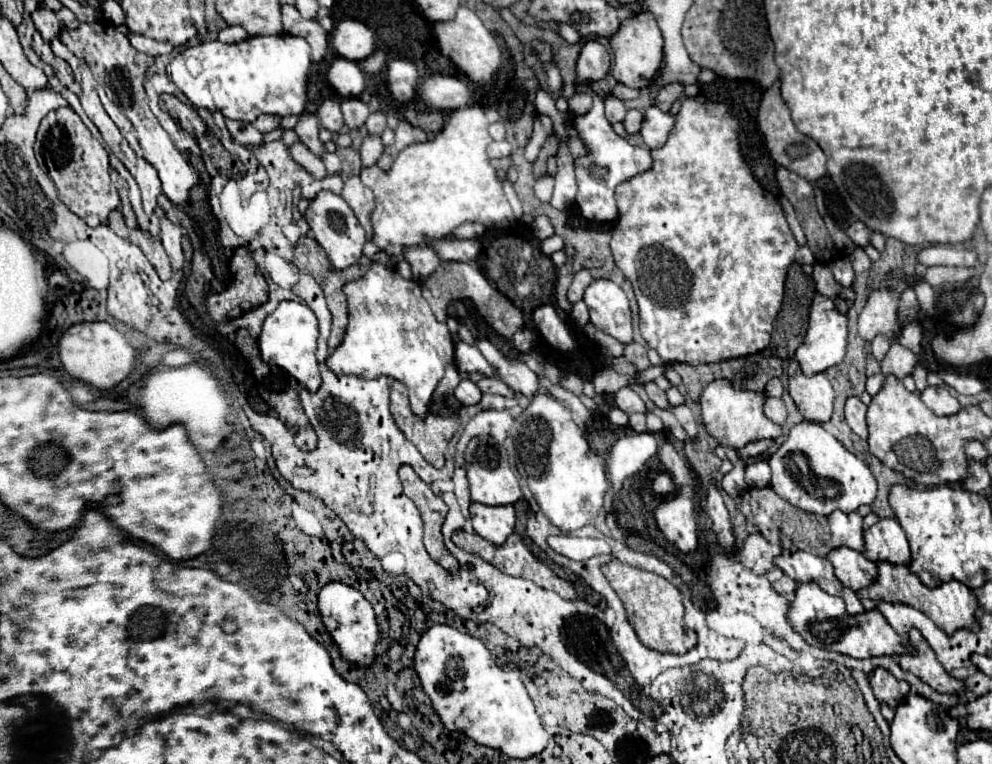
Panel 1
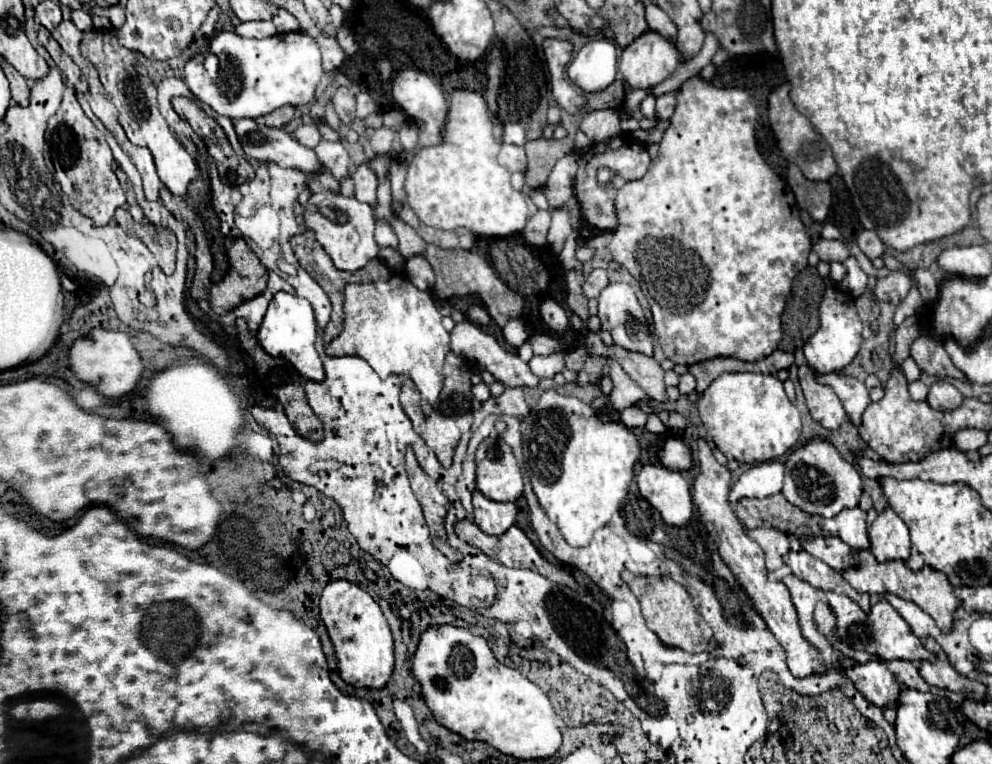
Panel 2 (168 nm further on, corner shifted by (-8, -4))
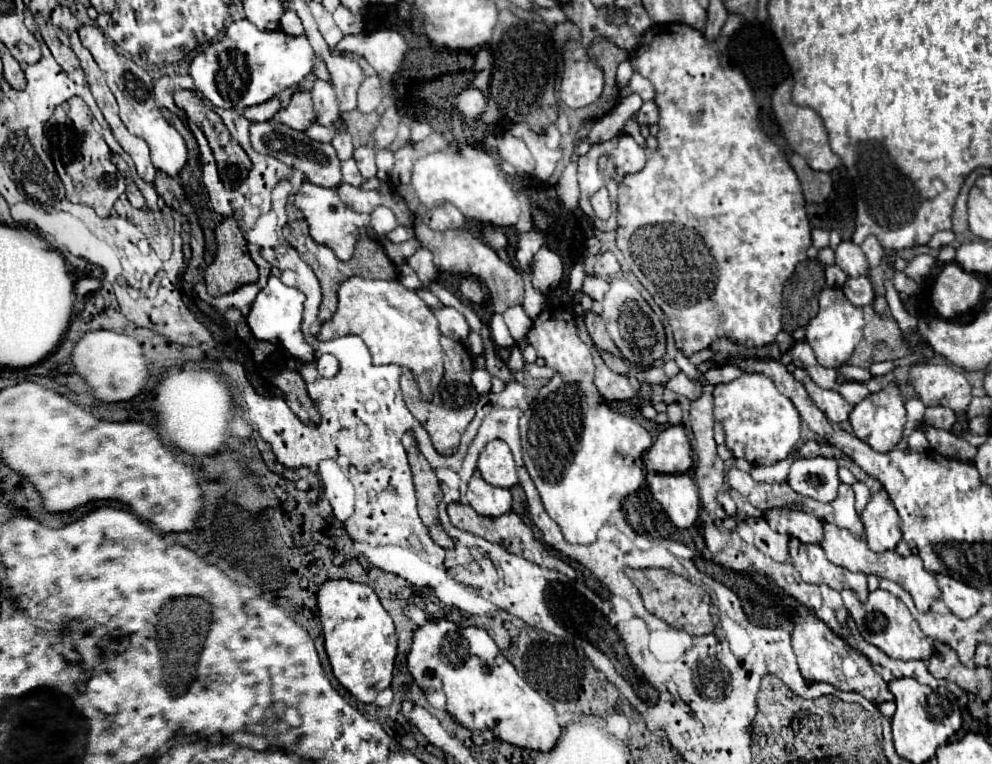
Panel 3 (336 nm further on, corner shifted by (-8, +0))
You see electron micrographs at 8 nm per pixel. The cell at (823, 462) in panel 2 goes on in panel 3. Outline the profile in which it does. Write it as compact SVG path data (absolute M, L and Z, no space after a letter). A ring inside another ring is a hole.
M802 457L792 463L786 483L804 497L812 497L820 503L832 503L838 497L842 481L838 477L836 459Z

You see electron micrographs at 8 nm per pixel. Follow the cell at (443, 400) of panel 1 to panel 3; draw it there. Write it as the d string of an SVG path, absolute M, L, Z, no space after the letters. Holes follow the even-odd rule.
M442 337L442 347L444 347L444 369L446 369L446 373L444 373L444 395L440 393L440 403L422 401L420 391L418 391L418 383L412 377L410 369L406 369L406 367L402 369L400 387L402 387L402 393L404 393L406 407L422 423L422 427L428 431L434 449L440 455L454 455L456 449L458 449L462 433L466 431L468 423L474 419L474 405L478 403L478 393L476 393L476 389L472 387L472 381L470 381L474 367L472 367L472 357L466 351L466 347L458 341L454 341L454 339L448 339L448 337Z

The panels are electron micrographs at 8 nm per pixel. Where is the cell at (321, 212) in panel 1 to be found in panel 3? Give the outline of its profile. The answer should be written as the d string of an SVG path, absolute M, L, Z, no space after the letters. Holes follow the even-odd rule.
M306 181L298 189L294 205L304 213L304 219L310 225L310 237L316 243L330 247L336 253L336 257L342 261L350 261L354 257L354 249L362 239L378 241L378 235L374 233L374 229L370 225L370 213L354 211L338 197L338 193L334 189L326 189L326 187L320 187L320 185Z

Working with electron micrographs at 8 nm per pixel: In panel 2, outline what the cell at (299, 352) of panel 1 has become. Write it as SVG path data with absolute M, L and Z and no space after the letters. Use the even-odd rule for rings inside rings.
M278 291L266 311L266 317L262 319L262 325L258 327L256 333L260 345L264 351L272 357L284 357L290 361L306 379L312 381L322 381L324 379L324 367L322 361L314 349L314 339L316 339L316 321L314 321L314 311L310 303L294 293Z

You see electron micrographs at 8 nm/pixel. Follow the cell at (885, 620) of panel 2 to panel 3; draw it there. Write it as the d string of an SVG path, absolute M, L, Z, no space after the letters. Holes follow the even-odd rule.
M844 589L840 595L844 599L844 605L846 605L848 613L856 621L856 627L862 633L862 637L868 643L876 645L880 651L884 651L888 657L904 659L904 661L908 661L908 659L924 659L926 661L934 655L932 641L920 631L920 627L916 625L916 621L912 619L912 615L908 611L908 607L898 597L894 597L892 593L876 589L876 607L874 607L874 601L860 603L858 595L850 589Z

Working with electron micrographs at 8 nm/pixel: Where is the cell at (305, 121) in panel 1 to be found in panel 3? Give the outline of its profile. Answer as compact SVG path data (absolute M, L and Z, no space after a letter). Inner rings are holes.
M354 159L342 161L342 163L340 163L340 171L342 171L342 179L344 179L346 183L354 185L354 187L358 187L358 185L362 185L362 183L366 181L366 179L362 179L362 175L358 173Z

